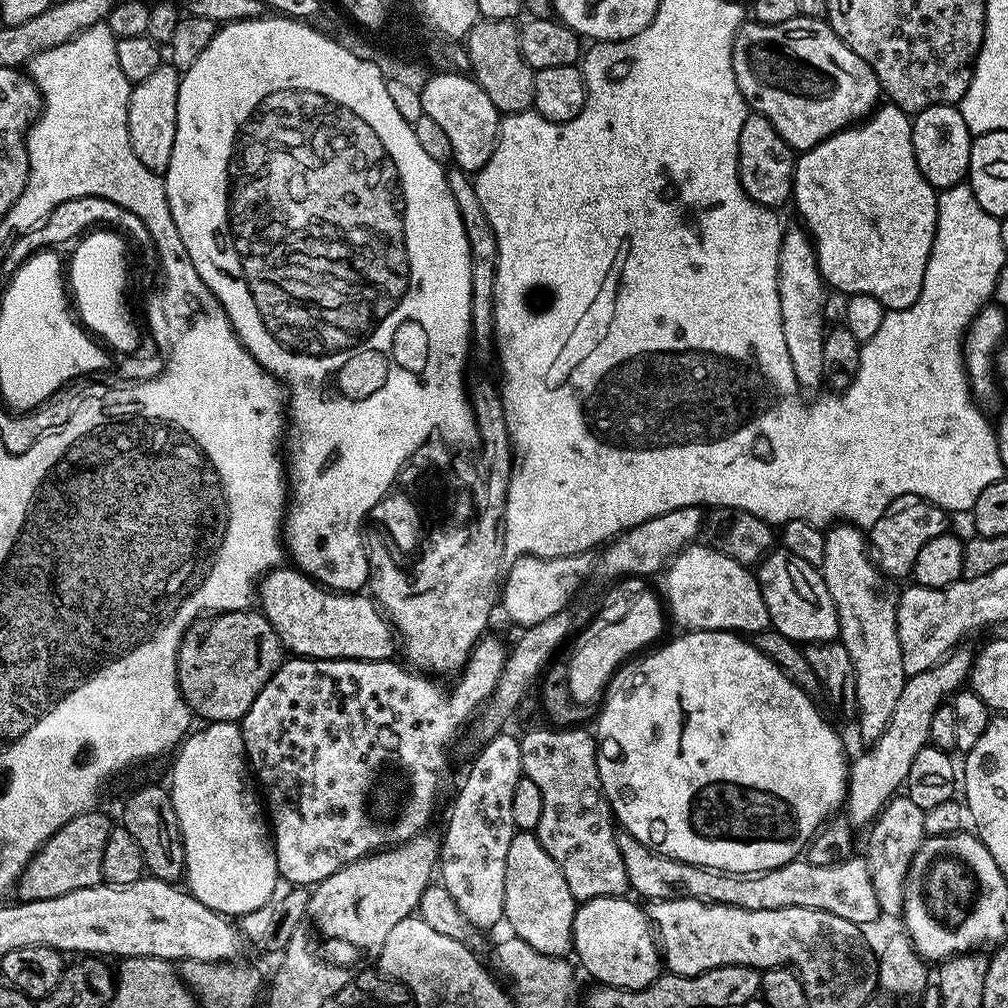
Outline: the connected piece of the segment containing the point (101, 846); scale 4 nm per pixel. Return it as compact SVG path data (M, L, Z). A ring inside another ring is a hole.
M100 811L78 814L30 857L14 885L17 901L58 898L70 894L70 890L86 890L104 880L102 854L106 854L106 838L110 838L114 820Z

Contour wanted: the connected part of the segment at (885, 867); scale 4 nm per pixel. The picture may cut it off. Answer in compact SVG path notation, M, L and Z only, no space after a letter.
M897 794L884 805L879 816L872 821L868 832L866 859L870 878L874 882L874 894L878 894L881 913L899 917L904 907L904 879L918 846L926 838L924 834L925 809L914 806L906 794Z

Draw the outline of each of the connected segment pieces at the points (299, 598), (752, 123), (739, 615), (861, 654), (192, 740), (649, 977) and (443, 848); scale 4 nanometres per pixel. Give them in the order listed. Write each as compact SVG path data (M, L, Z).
M274 567L260 577L258 608L293 657L306 660L390 660L397 655L397 633L371 595L334 592L311 580L299 568L284 567Z
M750 114L742 122L742 134L738 134L738 178L742 182L742 190L746 190L746 194L754 202L773 210L779 209L779 204L789 203L792 195L792 179L796 173L796 157L797 153L764 116Z
M693 542L683 548L663 573L663 595L671 619L673 616L681 624L681 629L690 632L755 634L765 631L770 621L755 575L734 558L707 543L700 543Z
M837 523L824 532L826 554L822 575L830 590L830 598L834 598L834 606L838 614L840 643L846 646L850 659L854 662L854 683L856 685L856 710L854 721L860 727L860 736L865 742L877 740L886 730L890 718L894 714L894 706L898 706L898 698L902 695L905 682L902 666L902 646L898 646L898 626L896 625L896 602L898 588L893 581L885 576L873 562L866 536L855 524Z
M227 720L226 722L208 722L200 727L204 728L198 729L197 732L195 729L195 731L179 745L178 751L175 753L175 756L177 755L176 761L172 764L170 795L172 798L172 809L178 818L178 826L180 827L182 842L184 843L183 879L185 881L188 880L188 884L186 883L187 891L191 892L194 898L198 898L198 902L202 902L202 906L210 906L210 910L214 910L222 916L243 918L250 914L251 911L258 910L260 906L266 905L268 900L272 899L275 890L275 882L281 879L280 871L278 870L278 862L276 861L276 846L272 838L270 820L266 815L265 801L262 799L261 793L254 783L253 773L250 771L250 765L244 754L244 739L240 733L239 723Z
M607 896L585 900L577 907L572 931L572 947L574 956L580 959L579 967L589 972L596 979L595 983L610 988L635 990L645 988L655 982L662 972L662 956L658 951L658 940L648 919L647 911L635 904L635 899L628 900L624 896Z
M508 730L483 741L481 748L484 749L473 758L456 792L448 825L442 831L438 865L450 898L458 902L460 912L466 914L468 921L478 930L492 928L504 920L506 853L510 851L510 842L518 831L510 809L514 786L518 786L524 775L519 739L515 735L512 737Z

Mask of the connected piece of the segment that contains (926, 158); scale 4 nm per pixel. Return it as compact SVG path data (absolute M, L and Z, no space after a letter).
M951 104L930 106L926 110L915 113L912 120L912 145L916 165L920 173L937 190L953 188L956 184L965 183L973 139L959 107Z

